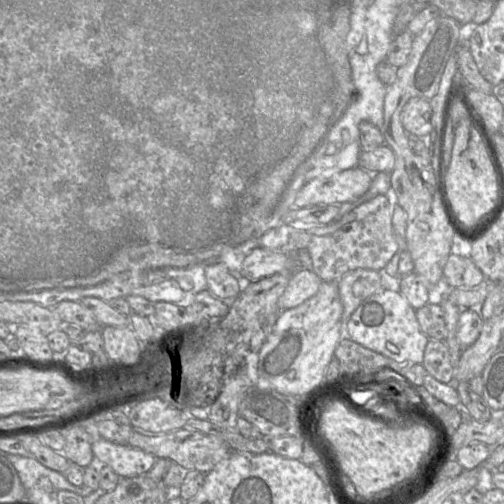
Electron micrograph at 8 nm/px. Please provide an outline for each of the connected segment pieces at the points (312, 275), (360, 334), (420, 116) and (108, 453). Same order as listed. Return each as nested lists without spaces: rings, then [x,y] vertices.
[[[310,268],[296,269],[279,299],[280,312],[300,306],[313,297],[322,284],[321,278]]]
[[[383,289],[359,304],[346,324],[344,337],[349,337],[354,342],[398,363],[417,364],[422,364],[429,341],[420,328],[416,310],[400,292],[389,289]]]
[[[413,97],[407,101],[401,112],[401,121],[408,134],[428,137],[433,129],[430,100]]]
[[[105,439],[95,441],[93,455],[109,466],[121,478],[147,474],[158,460],[152,453],[128,444],[116,444]]]

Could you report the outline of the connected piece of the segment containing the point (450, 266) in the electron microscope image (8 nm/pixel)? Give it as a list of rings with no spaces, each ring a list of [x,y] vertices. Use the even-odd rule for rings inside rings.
[[[450,253],[443,269],[443,282],[453,288],[473,288],[485,280],[482,271],[469,257]]]

